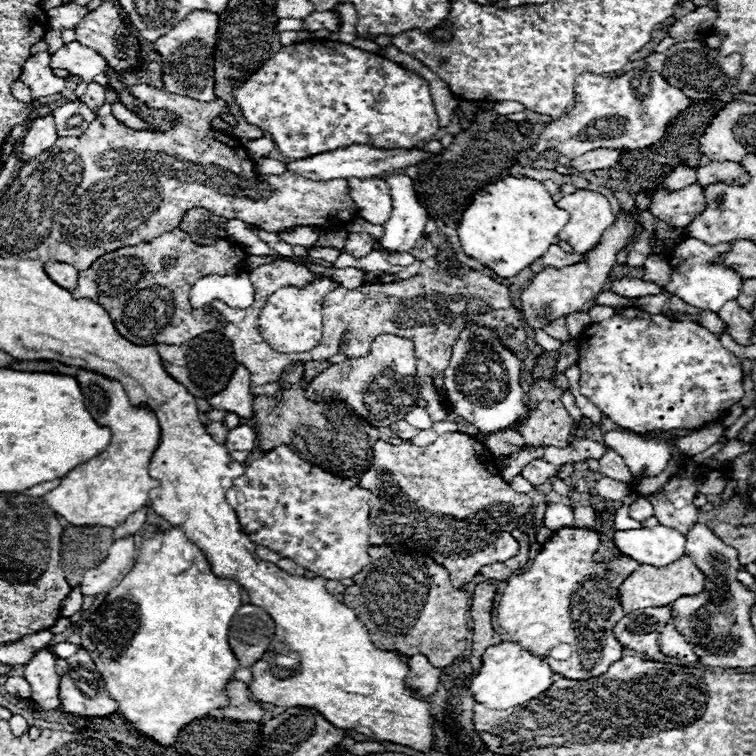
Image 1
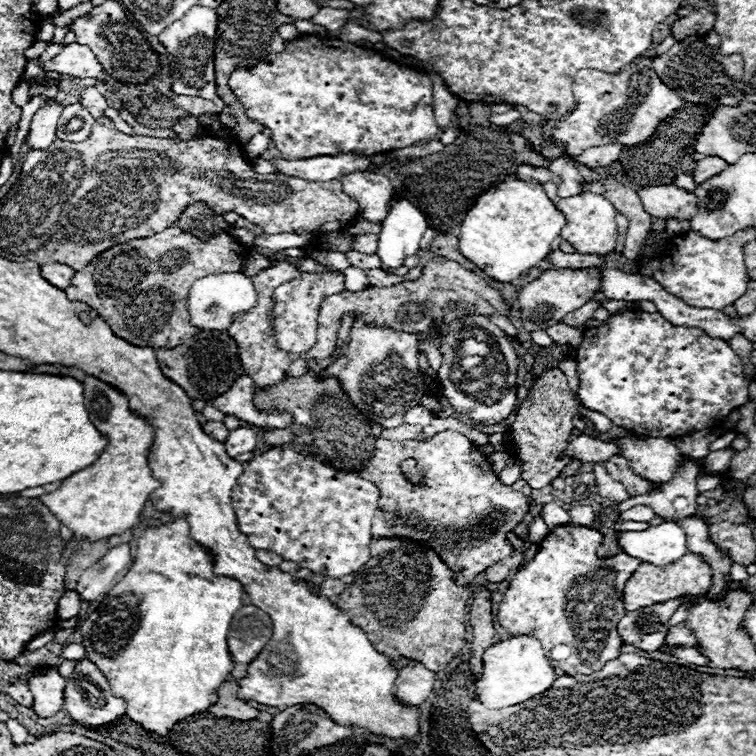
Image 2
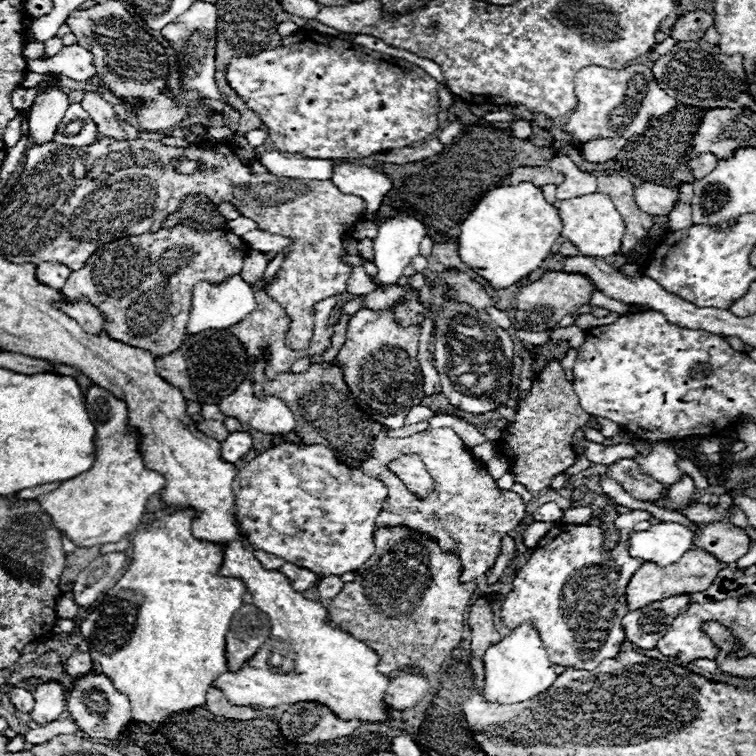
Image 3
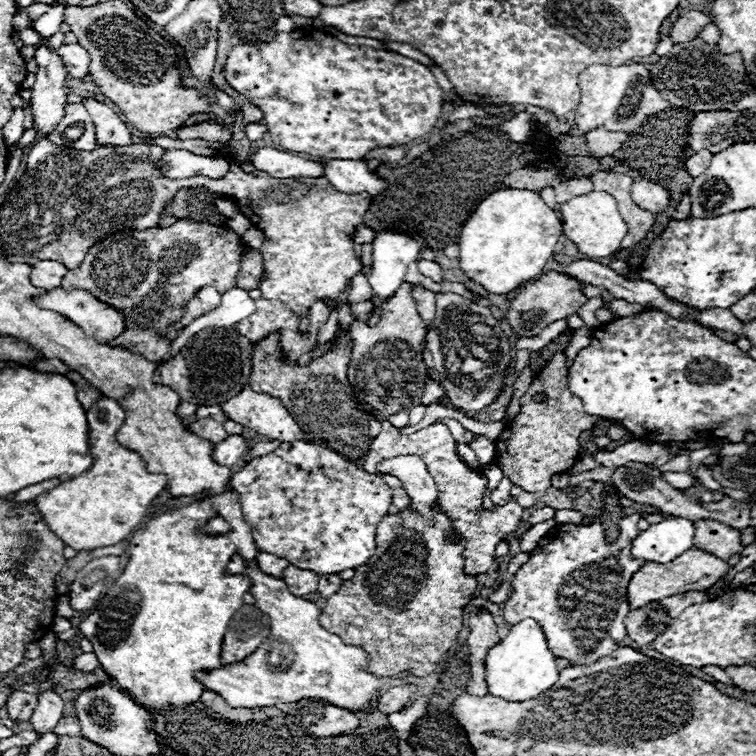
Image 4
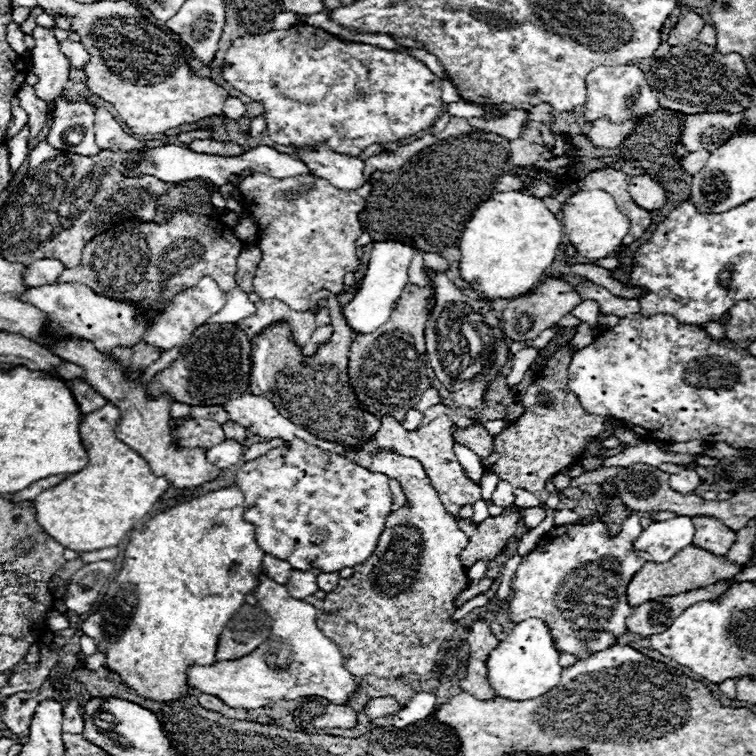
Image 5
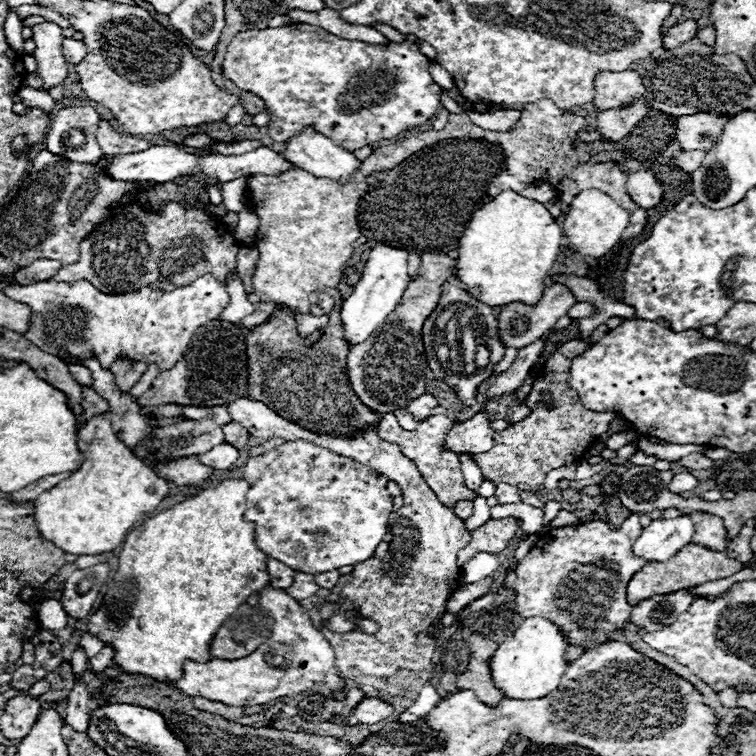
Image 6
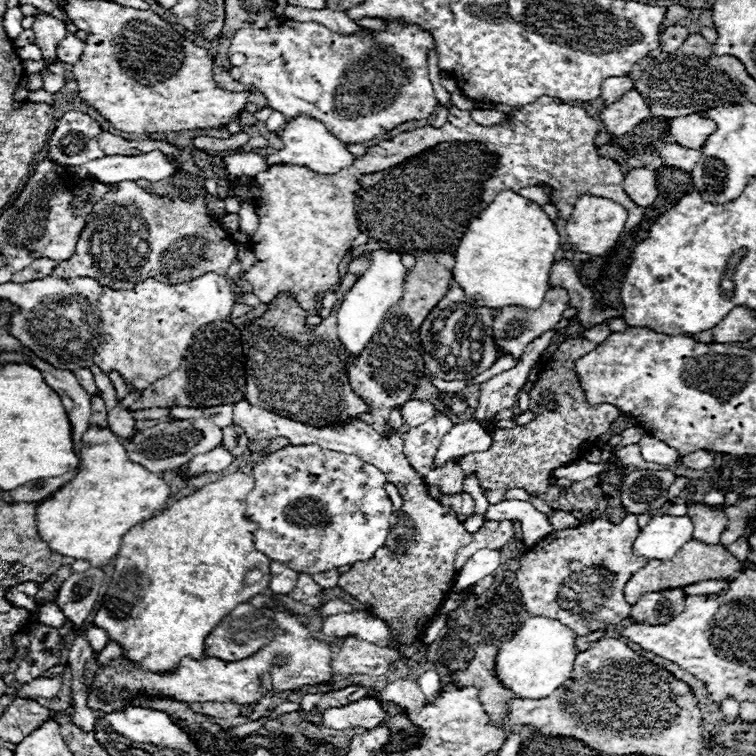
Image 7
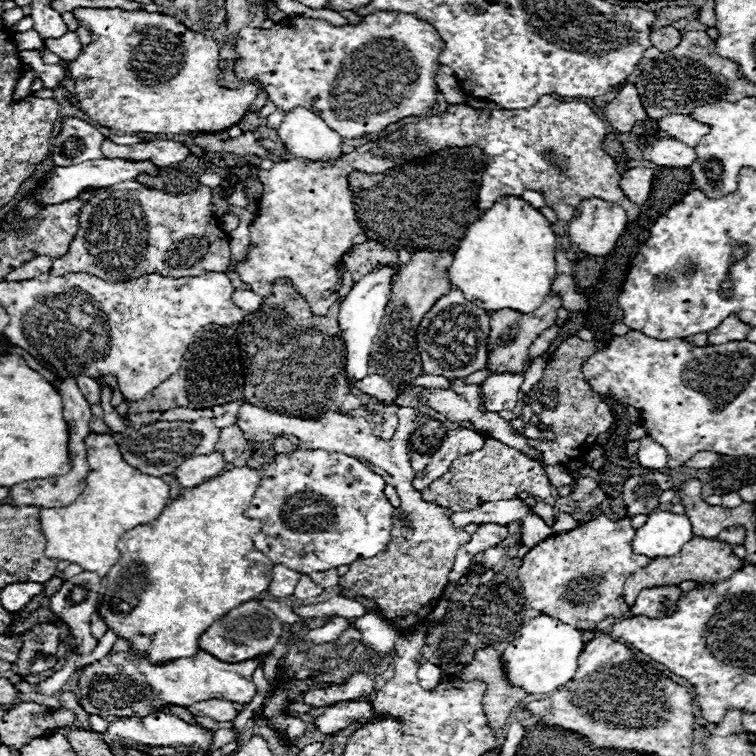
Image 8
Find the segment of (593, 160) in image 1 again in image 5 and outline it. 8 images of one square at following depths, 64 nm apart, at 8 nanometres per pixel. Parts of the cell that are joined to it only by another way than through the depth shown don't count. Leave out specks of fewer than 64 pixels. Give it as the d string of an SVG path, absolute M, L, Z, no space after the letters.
M602 118L602 120L594 122L594 126L590 128L590 132L586 136L598 148L618 148L628 138L632 128L634 128L632 120L626 124L614 126L614 124L610 124L608 118Z

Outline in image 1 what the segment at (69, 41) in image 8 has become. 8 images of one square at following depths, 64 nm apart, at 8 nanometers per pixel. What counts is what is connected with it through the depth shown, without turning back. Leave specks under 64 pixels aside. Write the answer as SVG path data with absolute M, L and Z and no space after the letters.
M70 42L56 50L50 58L50 66L78 74L84 82L90 82L94 76L110 70L106 60L96 50L82 46L80 42Z

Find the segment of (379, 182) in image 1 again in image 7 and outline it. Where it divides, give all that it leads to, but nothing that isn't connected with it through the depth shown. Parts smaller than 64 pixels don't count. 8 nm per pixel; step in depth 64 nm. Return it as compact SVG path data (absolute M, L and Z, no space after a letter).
M298 116L294 118L286 130L284 130L284 136L282 136L282 142L284 142L284 148L280 152L274 152L270 154L268 162L270 164L300 164L300 166L306 166L310 168L312 172L316 174L336 174L348 166L352 166L354 162L354 156L346 150L346 146L334 138L326 128L324 124L320 124L318 120L314 118L308 118L308 116Z

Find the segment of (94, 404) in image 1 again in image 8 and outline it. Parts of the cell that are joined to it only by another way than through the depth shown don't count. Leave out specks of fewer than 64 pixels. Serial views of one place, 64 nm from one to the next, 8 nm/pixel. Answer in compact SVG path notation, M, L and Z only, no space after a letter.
M90 432L84 440L90 472L82 494L64 508L40 508L40 526L46 538L46 556L80 564L82 570L106 576L120 560L118 540L130 528L152 522L168 504L168 484L162 478L148 476L124 462L116 440L110 434Z

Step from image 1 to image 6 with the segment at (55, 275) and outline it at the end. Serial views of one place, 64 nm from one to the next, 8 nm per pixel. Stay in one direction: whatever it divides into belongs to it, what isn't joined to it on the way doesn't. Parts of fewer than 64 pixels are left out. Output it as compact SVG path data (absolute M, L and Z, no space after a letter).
M40 258L36 262L32 262L30 266L22 268L16 274L16 282L24 284L24 282L40 282L40 280L48 280L54 278L54 274L60 270L60 262L58 260L50 260L50 258Z

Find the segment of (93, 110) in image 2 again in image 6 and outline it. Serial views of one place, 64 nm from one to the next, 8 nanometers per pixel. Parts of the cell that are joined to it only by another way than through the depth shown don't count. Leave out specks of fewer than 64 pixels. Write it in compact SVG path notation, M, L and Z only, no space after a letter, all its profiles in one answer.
M100 118L100 122L98 122L96 140L98 140L100 148L104 150L104 154L108 154L108 156L114 156L114 154L134 154L134 152L142 152L142 150L152 146L150 142L146 142L142 138L134 138L130 134L116 132L106 118Z

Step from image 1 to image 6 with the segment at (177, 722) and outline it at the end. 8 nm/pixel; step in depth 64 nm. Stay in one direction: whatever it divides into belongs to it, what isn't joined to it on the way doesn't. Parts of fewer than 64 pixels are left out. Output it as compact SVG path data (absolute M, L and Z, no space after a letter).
M224 480L128 532L118 556L116 576L108 586L102 606L86 624L90 634L98 634L106 646L114 648L114 664L126 674L138 674L156 682L176 682L182 676L186 660L208 662L212 658L212 638L224 620L234 614L248 596L260 592L270 582L266 554L258 550L254 540L256 526L244 520L246 492L248 484L244 480Z

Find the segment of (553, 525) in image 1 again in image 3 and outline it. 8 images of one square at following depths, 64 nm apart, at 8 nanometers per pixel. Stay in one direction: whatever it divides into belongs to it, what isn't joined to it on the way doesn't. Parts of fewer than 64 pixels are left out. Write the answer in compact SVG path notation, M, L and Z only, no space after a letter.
M548 502L544 506L540 506L534 514L532 514L532 520L540 520L540 522L562 522L562 516L564 516L564 510L556 504L556 502Z

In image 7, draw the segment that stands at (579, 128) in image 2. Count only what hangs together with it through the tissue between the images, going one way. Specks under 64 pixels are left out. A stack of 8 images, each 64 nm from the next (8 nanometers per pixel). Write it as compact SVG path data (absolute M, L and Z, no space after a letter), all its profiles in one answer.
M630 74L616 76L616 78L606 78L602 82L602 88L600 88L600 98L608 106L608 104L618 102L628 90L636 90L636 80Z

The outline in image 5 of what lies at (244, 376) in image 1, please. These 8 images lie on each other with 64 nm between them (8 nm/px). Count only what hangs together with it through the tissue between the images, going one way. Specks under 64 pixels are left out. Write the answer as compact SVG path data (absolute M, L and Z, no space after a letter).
M250 392L228 402L224 410L228 410L232 422L238 422L252 434L282 440L300 438L308 444L356 460L372 472L396 478L402 484L408 504L386 518L376 554L372 554L368 562L356 566L354 576L342 578L336 590L324 598L318 626L328 638L338 642L346 656L350 656L346 668L354 676L374 674L380 678L398 678L400 674L424 676L432 672L436 654L456 632L458 622L450 620L458 610L454 600L470 586L470 578L460 562L460 552L466 548L468 536L442 506L424 466L416 458L392 452L378 454L374 440L366 442L358 452L346 452L342 446L312 436L284 418L268 398Z

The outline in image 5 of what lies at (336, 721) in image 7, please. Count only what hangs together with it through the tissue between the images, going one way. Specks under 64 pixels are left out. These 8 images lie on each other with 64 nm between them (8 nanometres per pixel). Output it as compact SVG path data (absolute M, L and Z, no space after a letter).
M382 696L382 698L372 698L364 710L370 716L370 720L374 720L382 716L392 716L398 712L398 708L400 708L400 702L394 696Z

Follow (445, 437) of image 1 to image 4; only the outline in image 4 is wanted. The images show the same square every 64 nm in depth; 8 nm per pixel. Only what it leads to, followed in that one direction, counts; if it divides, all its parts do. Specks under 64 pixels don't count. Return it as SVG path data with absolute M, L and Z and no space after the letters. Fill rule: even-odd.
M384 420L380 434L372 440L370 452L368 452L362 468L368 470L370 474L380 474L376 470L376 464L382 462L384 458L394 458L400 454L418 454L424 460L424 464L428 466L428 472L432 474L432 478L438 486L436 504L438 504L440 512L444 512L450 518L454 532L460 534L464 540L462 558L464 558L466 574L468 576L486 574L494 564L494 550L496 550L498 542L506 540L506 536L516 530L518 522L522 520L524 508L514 498L510 498L504 506L494 506L494 510L484 508L482 498L484 498L486 486L488 486L488 480L482 472L472 470L458 456L456 440L446 424L432 424L432 426L422 428L410 436L402 436L390 422ZM380 474L384 478L384 482L388 482L390 490L392 490L392 504L388 508L388 514L398 514L402 510L408 510L412 506L410 496L406 494L402 482L396 476L388 476L388 474Z

